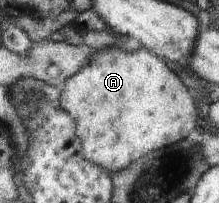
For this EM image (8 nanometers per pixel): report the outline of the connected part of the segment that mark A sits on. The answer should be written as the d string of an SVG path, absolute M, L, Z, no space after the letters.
M116 47L95 50L89 64L63 83L59 105L75 123L81 154L90 163L102 166L111 176L155 149L184 140L196 127L198 119L194 99L186 85L164 61L144 47L130 52Z

